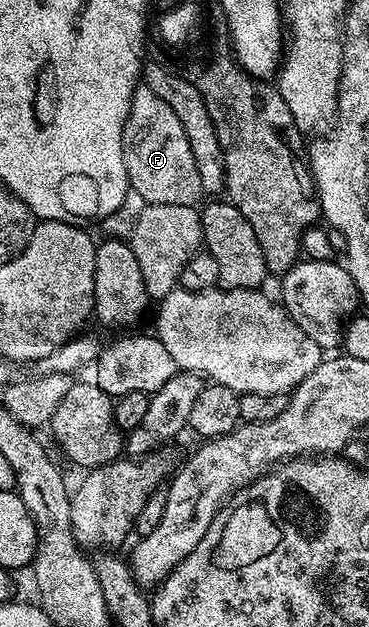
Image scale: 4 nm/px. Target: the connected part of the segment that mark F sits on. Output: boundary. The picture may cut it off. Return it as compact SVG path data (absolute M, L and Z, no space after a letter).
M144 84L138 85L133 93L129 115L125 121L123 132L123 160L127 168L129 185L150 206L159 204L179 204L180 206L197 206L202 201L199 184L199 168L195 168L195 156L191 156L191 144L187 144L187 132L183 132L183 124L179 124L179 116L171 112L171 104L167 104L159 96L151 92Z

